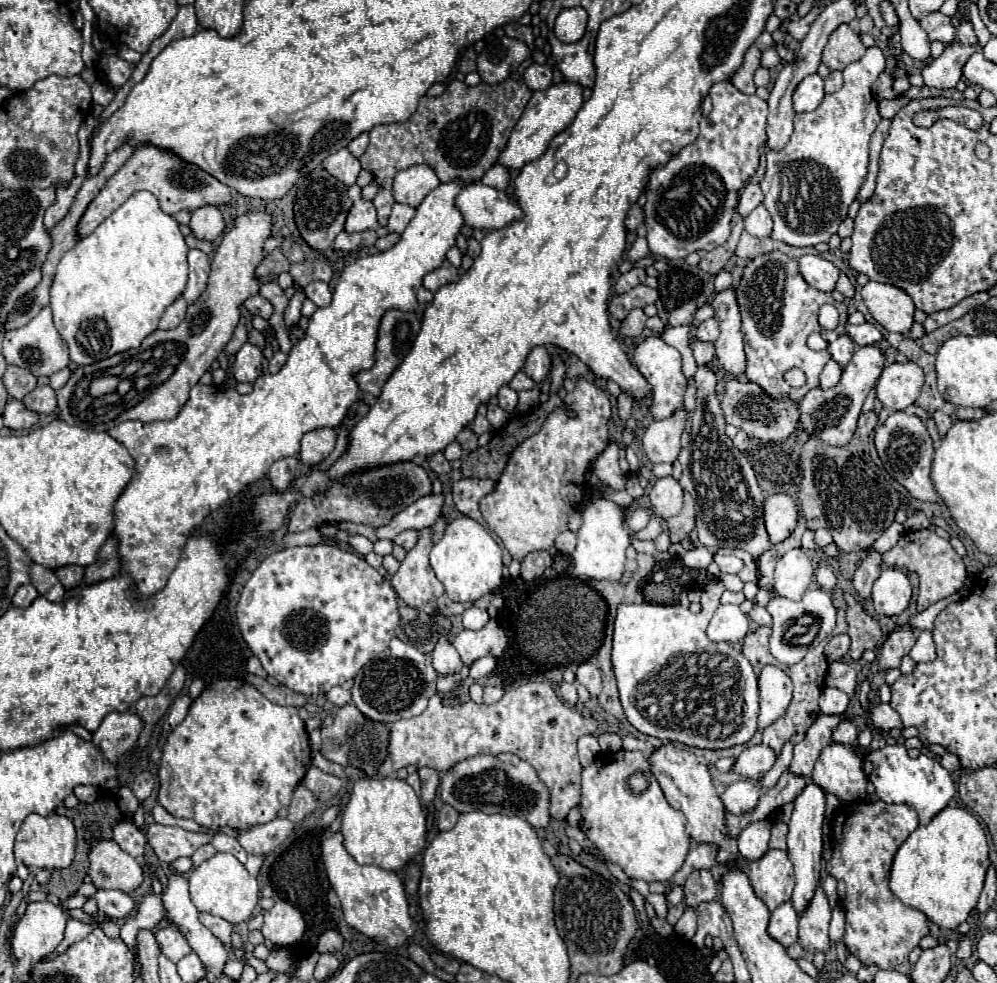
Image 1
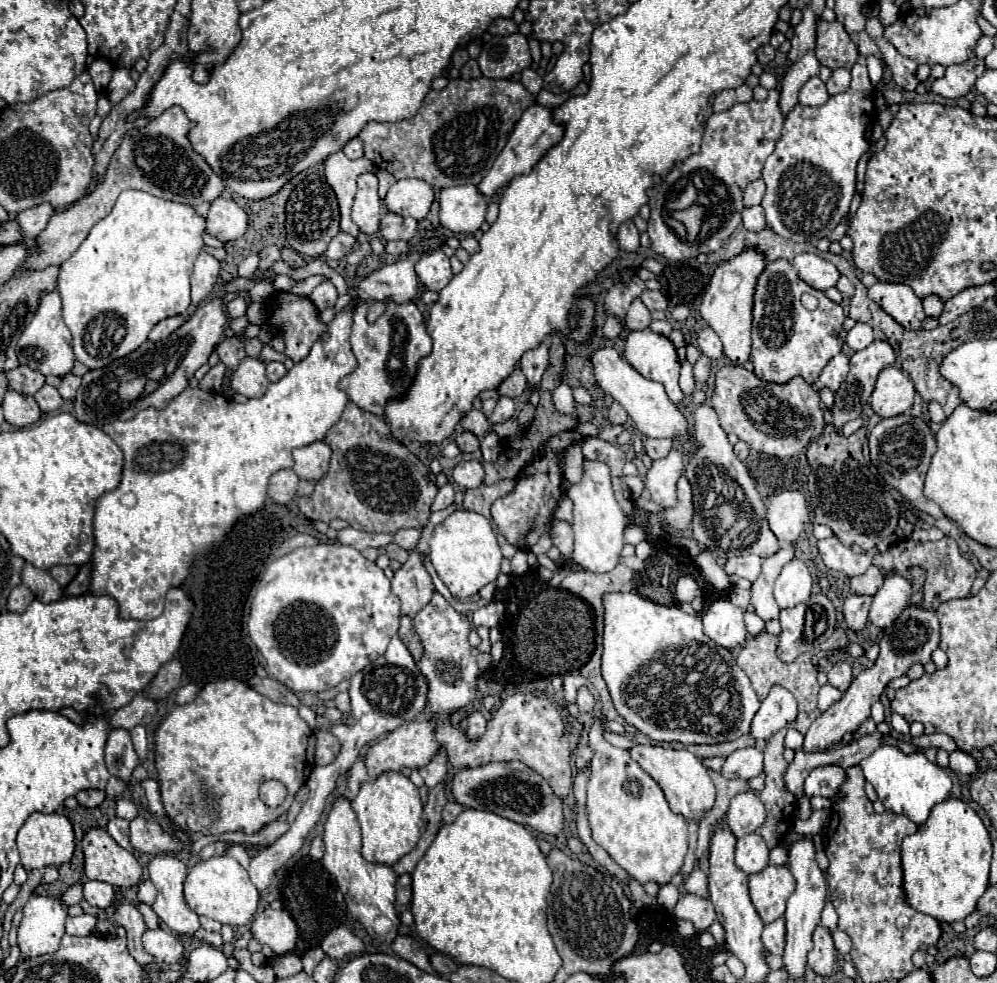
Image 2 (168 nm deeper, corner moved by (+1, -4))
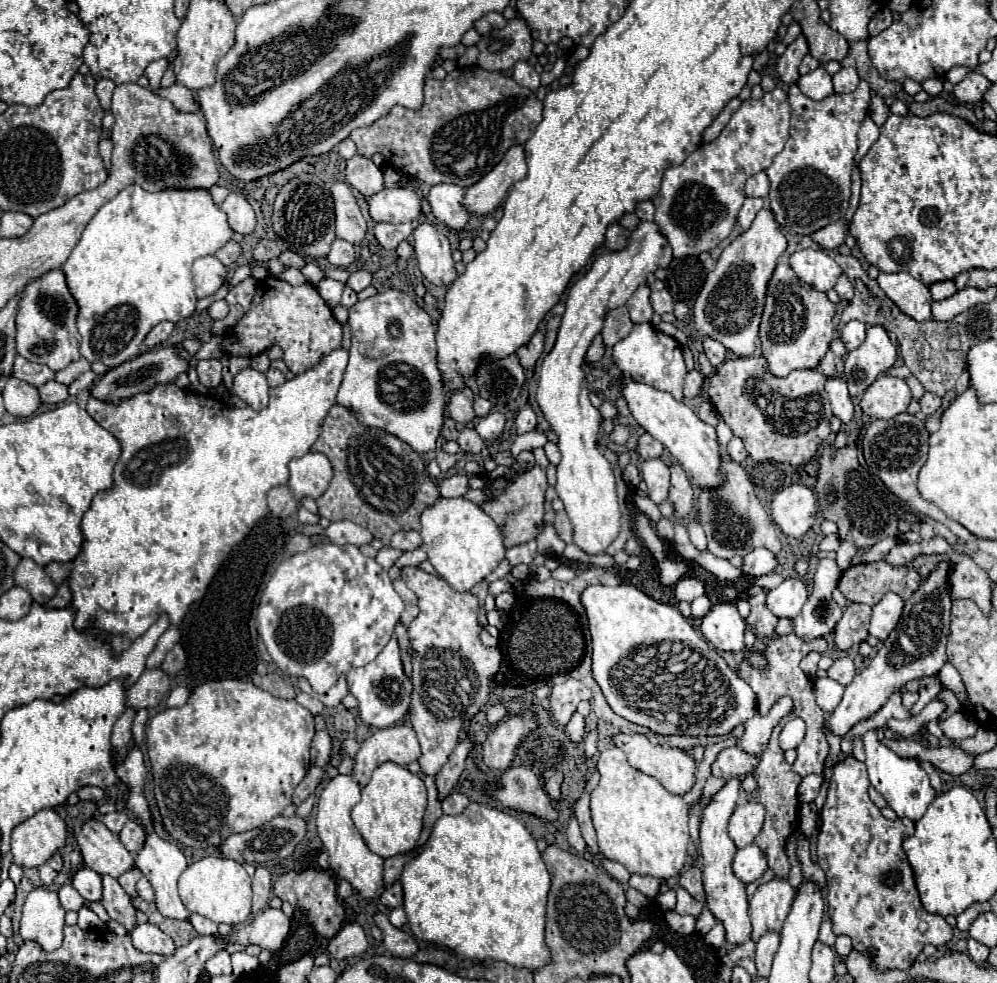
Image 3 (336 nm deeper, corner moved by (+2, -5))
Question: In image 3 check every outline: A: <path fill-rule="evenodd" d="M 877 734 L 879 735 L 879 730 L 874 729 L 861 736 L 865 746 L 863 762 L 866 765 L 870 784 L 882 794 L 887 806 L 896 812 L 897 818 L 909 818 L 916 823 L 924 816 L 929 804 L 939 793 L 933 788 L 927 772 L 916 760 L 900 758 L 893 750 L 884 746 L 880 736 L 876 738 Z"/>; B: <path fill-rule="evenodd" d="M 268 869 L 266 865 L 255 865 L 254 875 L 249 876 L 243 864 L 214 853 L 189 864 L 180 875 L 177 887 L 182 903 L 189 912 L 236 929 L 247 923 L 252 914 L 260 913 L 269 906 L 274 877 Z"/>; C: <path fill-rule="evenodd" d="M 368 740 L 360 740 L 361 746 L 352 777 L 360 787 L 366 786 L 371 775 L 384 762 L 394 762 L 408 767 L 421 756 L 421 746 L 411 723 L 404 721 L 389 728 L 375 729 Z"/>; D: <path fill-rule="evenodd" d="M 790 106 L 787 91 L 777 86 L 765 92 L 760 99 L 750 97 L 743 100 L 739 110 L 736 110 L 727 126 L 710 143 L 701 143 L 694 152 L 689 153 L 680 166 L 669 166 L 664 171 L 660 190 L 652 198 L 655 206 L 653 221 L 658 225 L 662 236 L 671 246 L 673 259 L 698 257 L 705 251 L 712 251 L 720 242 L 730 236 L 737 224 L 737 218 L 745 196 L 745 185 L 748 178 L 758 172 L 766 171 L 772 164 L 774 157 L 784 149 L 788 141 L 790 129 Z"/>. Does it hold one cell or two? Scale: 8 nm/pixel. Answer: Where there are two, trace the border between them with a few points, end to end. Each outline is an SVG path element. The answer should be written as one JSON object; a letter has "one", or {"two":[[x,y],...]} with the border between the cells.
{"A":"one","B":{"two":[[251,876],[252,902],[250,911],[252,913]]},"C":"one","D":"one"}

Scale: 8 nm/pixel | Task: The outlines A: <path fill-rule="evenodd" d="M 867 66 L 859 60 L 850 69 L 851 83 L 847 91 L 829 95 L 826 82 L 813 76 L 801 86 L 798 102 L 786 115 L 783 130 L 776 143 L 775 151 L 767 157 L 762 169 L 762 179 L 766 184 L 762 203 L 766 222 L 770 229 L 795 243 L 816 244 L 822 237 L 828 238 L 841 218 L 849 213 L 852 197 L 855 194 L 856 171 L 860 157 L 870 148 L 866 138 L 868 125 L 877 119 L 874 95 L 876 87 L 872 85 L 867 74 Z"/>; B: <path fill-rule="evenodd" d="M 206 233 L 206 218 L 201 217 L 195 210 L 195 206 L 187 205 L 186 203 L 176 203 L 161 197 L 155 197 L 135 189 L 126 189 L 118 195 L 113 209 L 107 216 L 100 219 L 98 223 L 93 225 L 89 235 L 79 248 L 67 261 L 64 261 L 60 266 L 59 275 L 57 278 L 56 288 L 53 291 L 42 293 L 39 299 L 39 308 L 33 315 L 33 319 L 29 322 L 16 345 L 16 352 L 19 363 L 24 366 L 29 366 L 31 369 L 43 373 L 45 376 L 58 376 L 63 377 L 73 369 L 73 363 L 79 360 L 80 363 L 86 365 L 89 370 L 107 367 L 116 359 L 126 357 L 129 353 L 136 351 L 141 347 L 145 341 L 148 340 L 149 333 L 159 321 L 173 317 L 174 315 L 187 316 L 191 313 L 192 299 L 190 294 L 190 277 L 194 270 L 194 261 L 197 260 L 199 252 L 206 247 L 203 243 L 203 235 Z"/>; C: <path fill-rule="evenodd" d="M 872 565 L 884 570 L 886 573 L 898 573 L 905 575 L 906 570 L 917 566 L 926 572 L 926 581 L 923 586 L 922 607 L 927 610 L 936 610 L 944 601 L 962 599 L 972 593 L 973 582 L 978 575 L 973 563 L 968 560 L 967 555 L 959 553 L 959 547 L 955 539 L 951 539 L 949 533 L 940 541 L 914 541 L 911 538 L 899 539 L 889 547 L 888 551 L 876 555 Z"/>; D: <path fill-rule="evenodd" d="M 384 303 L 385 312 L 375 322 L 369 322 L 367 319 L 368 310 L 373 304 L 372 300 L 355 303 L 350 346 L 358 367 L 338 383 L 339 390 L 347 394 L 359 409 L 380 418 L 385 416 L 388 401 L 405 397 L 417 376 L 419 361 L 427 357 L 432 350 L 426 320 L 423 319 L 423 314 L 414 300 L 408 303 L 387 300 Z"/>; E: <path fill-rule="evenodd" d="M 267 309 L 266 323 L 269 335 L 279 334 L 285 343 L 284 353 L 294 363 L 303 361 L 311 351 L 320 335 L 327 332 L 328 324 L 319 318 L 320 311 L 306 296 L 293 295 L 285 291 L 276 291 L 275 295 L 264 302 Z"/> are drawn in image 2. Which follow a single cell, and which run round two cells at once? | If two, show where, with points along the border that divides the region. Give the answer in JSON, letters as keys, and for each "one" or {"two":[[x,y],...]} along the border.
{"A":{"two":[[830,96],[823,104],[818,106],[810,106],[798,102]]},"B":{"two":[[55,288],[61,299],[61,314],[64,324],[70,330],[72,350],[76,359]]},"C":"one","D":"one","E":"one"}

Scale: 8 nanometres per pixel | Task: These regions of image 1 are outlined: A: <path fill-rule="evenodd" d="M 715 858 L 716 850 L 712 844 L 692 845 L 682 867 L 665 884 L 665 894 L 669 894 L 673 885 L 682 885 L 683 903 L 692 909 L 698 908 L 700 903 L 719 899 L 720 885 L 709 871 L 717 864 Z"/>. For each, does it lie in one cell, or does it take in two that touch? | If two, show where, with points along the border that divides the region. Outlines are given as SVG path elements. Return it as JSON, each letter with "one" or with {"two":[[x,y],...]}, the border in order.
{"A":{"two":[[709,869],[700,868],[694,870],[685,879],[683,886]]}}

